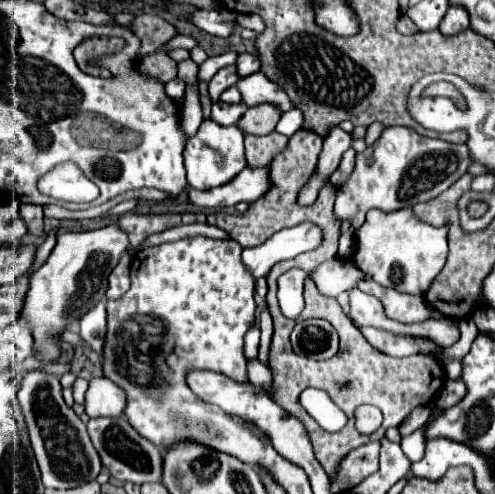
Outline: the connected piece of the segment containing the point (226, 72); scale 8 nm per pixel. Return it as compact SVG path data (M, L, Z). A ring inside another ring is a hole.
M226 65L226 67L222 67L222 69L210 79L210 99L212 99L212 101L218 101L218 95L220 95L224 89L236 85L238 79L240 79L240 77L238 77L238 73L236 73L236 65Z

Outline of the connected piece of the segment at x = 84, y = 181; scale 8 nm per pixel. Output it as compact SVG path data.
M72 162L50 169L37 188L42 194L67 202L88 203L98 197L98 187Z

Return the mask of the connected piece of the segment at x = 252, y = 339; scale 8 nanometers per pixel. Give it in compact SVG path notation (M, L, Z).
M256 323L248 329L244 341L246 341L246 357L256 357L256 353L258 353L258 343L260 343L260 329L258 329Z

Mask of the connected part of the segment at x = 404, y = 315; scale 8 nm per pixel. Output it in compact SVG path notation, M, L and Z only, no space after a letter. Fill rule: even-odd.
M360 281L358 289L364 293L370 293L374 297L378 297L386 309L386 315L402 321L402 323L418 323L418 321L426 321L430 319L430 305L424 297L420 295L408 295L408 293L400 293L396 289L388 289L382 287L374 281Z

